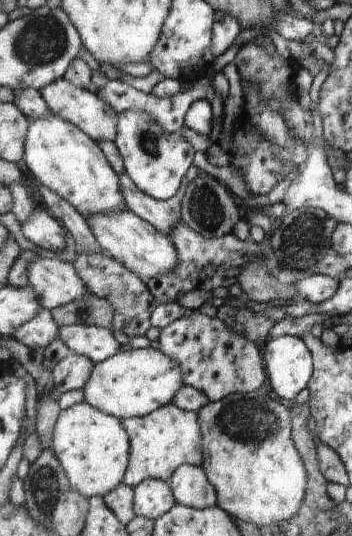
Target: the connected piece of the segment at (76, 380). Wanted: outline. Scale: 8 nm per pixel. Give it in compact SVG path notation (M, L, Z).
M72 352L57 362L51 370L57 396L71 390L83 390L94 365L87 356Z

